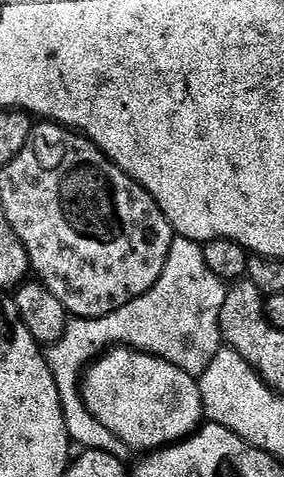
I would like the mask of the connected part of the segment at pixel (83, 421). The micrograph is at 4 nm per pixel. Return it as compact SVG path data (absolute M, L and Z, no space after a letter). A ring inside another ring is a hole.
M174 236L163 275L159 275L151 291L139 295L139 299L131 299L127 307L119 307L119 311L111 311L111 315L73 317L63 339L48 346L45 353L51 375L55 375L55 387L59 387L59 403L63 403L63 419L67 423L70 442L74 446L81 445L82 450L107 451L107 455L128 458L129 446L111 435L111 431L87 411L81 398L80 383L87 366L110 347L128 347L161 357L199 379L223 347L219 315L223 311L226 292L226 282L207 268L202 242Z

